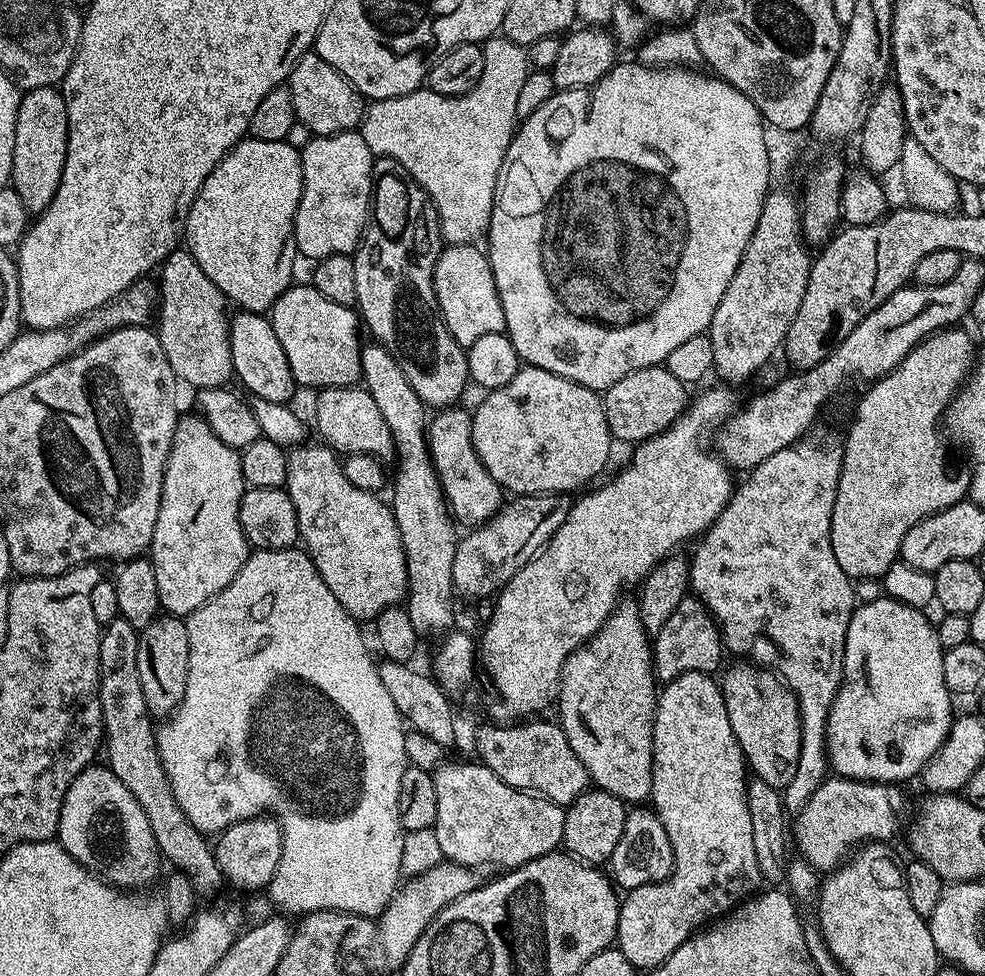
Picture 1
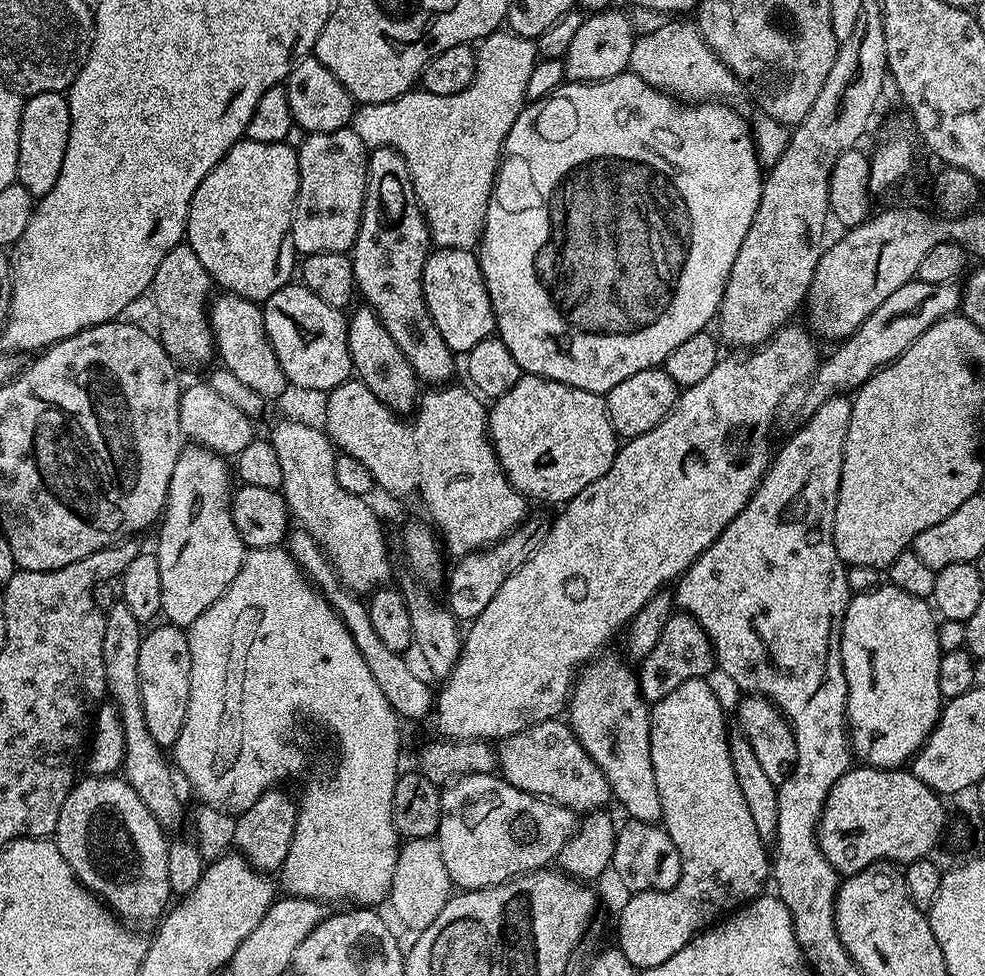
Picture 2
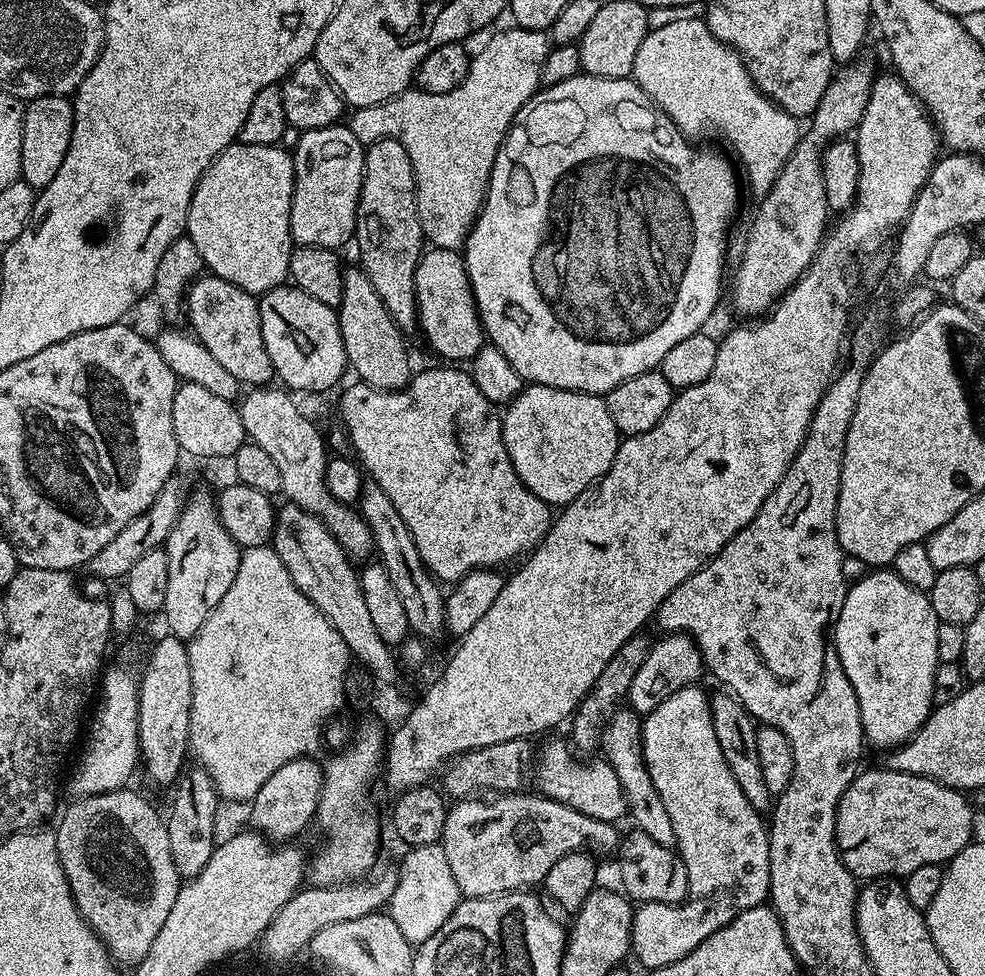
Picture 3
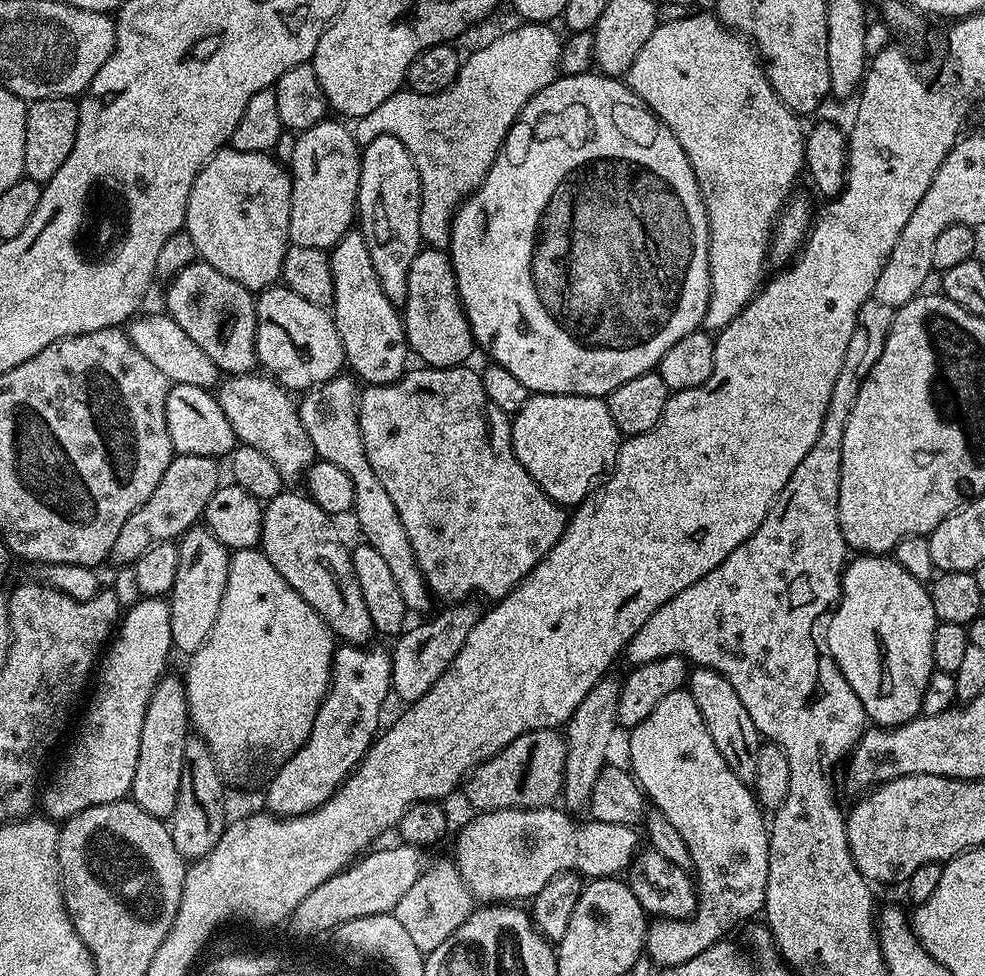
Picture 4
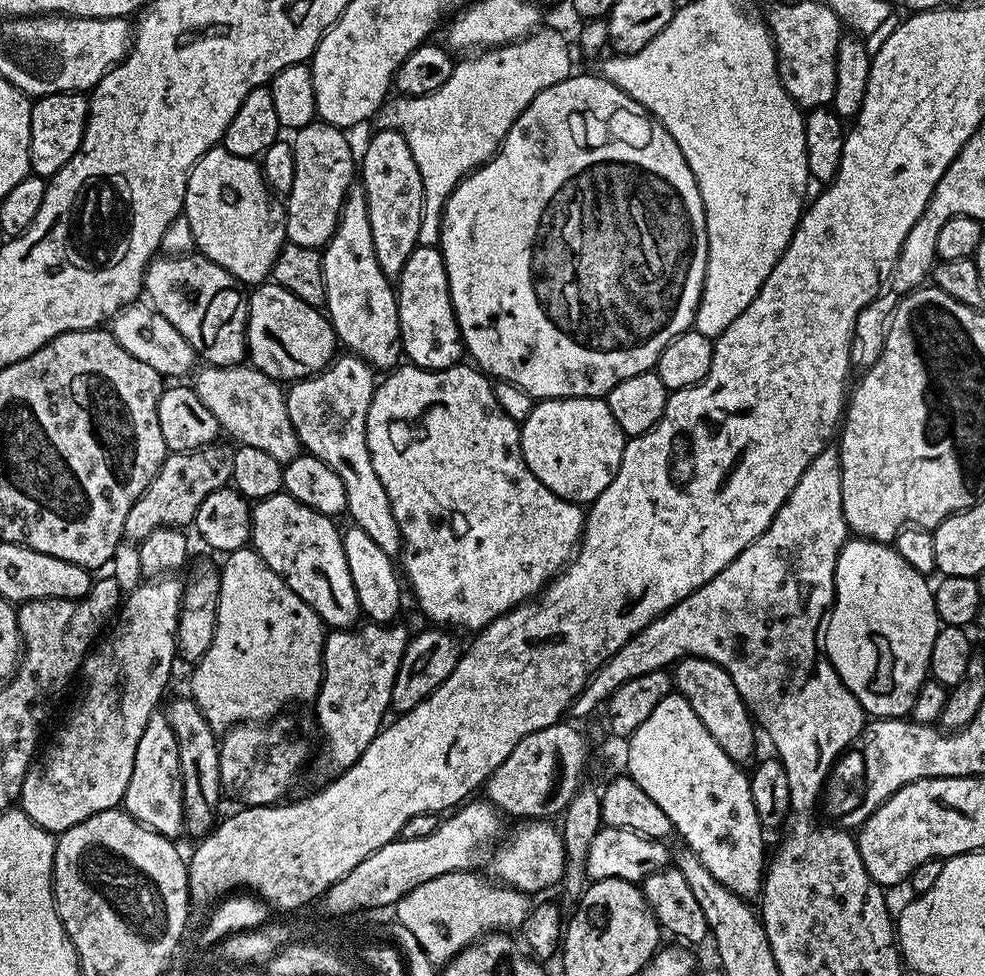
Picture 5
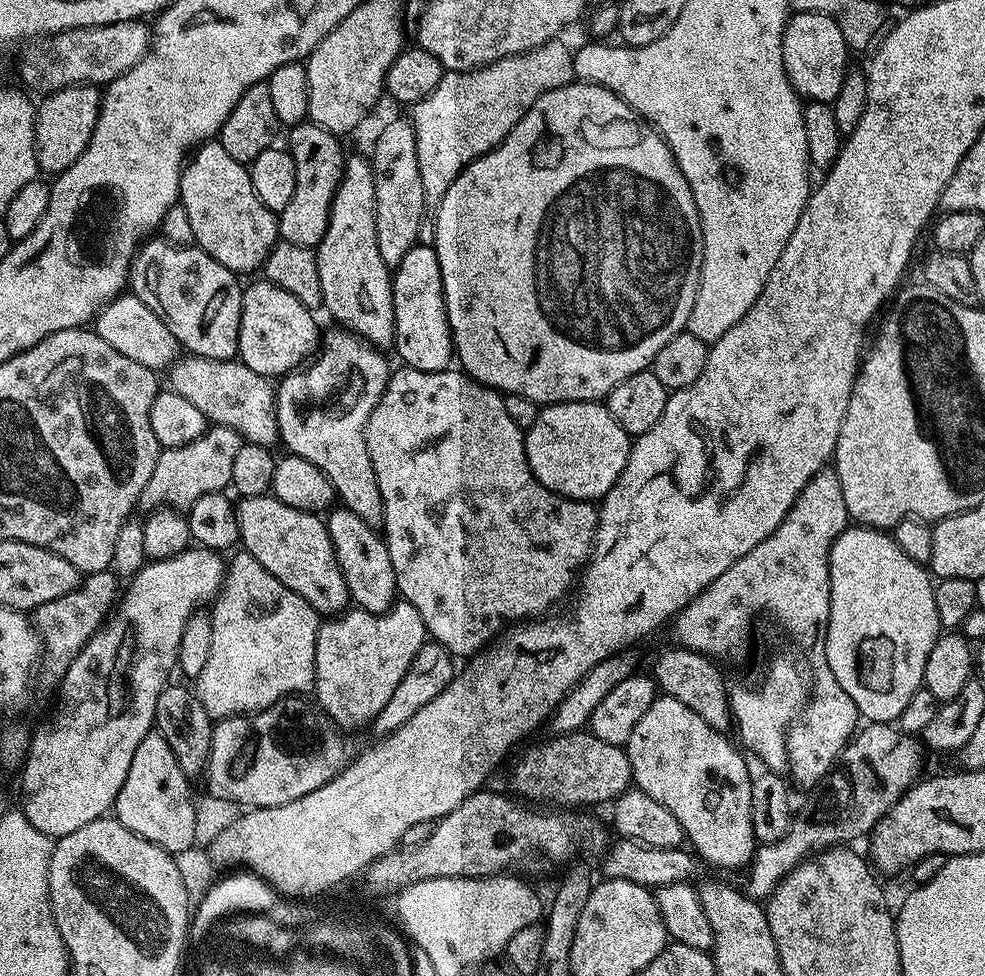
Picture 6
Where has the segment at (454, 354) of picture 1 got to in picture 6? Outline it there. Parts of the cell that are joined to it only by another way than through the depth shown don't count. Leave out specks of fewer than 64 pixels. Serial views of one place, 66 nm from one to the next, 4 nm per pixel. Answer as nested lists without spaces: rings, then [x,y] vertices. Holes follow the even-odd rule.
[[[411,119],[392,120],[380,133],[376,136],[376,141],[372,144],[372,152],[370,151],[370,159],[372,161],[372,173],[376,176],[374,182],[374,198],[376,199],[376,229],[378,230],[378,254],[382,254],[382,262],[386,262],[386,266],[390,270],[395,270],[398,262],[402,262],[402,258],[406,258],[407,252],[417,244],[420,239],[420,223],[426,219],[426,209],[424,207],[424,195],[422,194],[422,174],[418,174],[418,146],[416,145],[416,128],[413,126]]]

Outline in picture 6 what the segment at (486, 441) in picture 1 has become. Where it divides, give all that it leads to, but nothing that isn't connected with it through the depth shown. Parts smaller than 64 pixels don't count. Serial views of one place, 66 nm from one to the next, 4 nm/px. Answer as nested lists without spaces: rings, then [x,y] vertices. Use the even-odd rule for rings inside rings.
[[[571,400],[540,408],[534,426],[526,430],[524,449],[530,470],[542,486],[568,500],[599,502],[626,470],[632,441],[633,437],[614,422],[607,403]]]

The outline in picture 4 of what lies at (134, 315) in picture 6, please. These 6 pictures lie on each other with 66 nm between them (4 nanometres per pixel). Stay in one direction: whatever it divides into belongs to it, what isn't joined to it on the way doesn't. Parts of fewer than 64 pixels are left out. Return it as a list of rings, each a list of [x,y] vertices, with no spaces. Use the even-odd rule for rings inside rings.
[[[167,314],[144,315],[137,315],[127,325],[127,334],[134,342],[134,346],[138,346],[141,354],[150,362],[154,362],[154,366],[158,366],[162,374],[166,374],[169,382],[209,390],[215,389],[221,383],[222,373],[219,366],[206,355],[206,350],[202,350],[202,346],[198,346],[198,342],[194,342],[194,338],[186,334],[186,330],[182,330],[182,326],[178,326],[178,322],[174,322]]]

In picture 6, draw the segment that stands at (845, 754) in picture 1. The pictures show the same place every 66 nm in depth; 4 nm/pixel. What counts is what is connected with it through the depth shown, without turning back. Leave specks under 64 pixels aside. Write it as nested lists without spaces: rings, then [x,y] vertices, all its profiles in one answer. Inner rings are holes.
[[[849,526],[834,542],[830,550],[830,618],[824,653],[838,686],[850,694],[857,713],[865,721],[899,721],[906,702],[923,685],[926,658],[942,631],[938,606],[934,606],[935,593],[929,569],[903,552],[895,535],[878,528]]]

